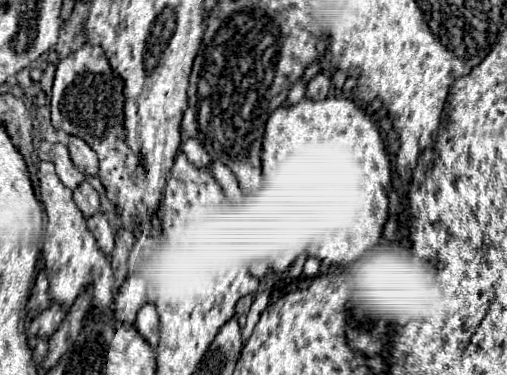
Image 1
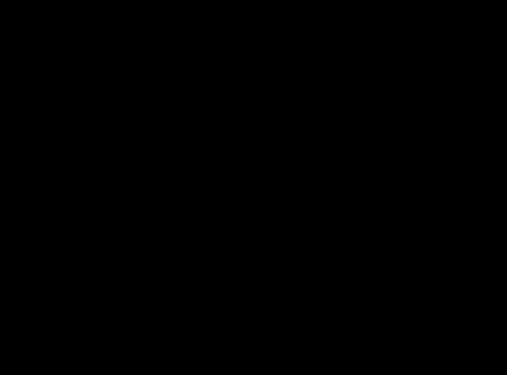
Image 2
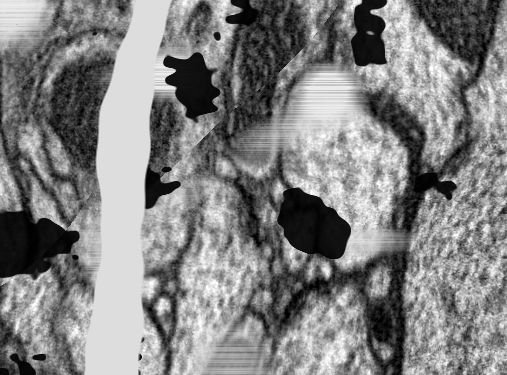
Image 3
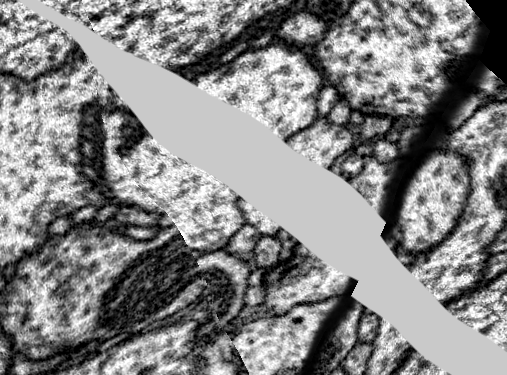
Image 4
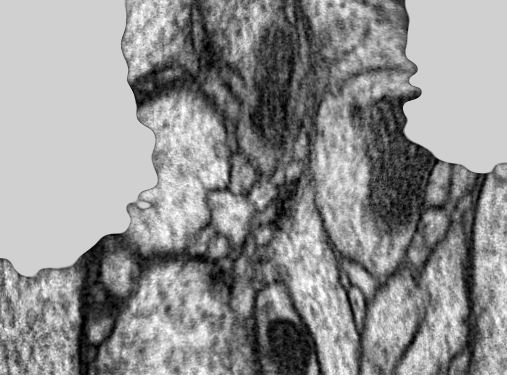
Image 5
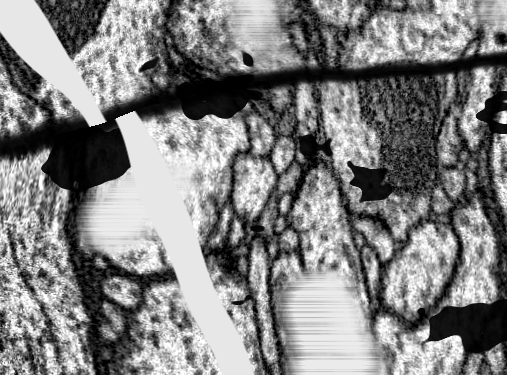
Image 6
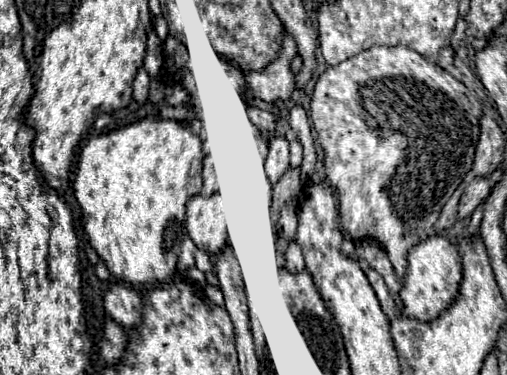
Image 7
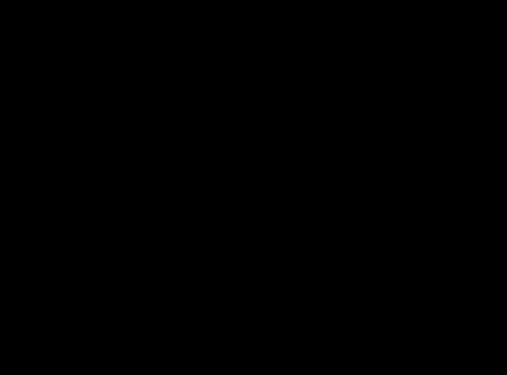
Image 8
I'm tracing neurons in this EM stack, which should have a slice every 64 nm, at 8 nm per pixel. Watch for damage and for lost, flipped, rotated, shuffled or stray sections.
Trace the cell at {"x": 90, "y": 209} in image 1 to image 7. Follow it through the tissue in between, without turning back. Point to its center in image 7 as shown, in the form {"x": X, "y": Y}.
{"x": 477, "y": 190}

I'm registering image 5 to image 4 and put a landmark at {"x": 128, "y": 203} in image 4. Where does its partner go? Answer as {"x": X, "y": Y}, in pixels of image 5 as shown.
{"x": 202, "y": 88}

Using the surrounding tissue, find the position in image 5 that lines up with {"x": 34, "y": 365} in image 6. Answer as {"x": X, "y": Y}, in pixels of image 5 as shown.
{"x": 23, "y": 369}

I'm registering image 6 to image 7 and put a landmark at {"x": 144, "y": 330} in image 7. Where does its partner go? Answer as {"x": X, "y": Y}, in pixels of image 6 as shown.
{"x": 141, "y": 320}

